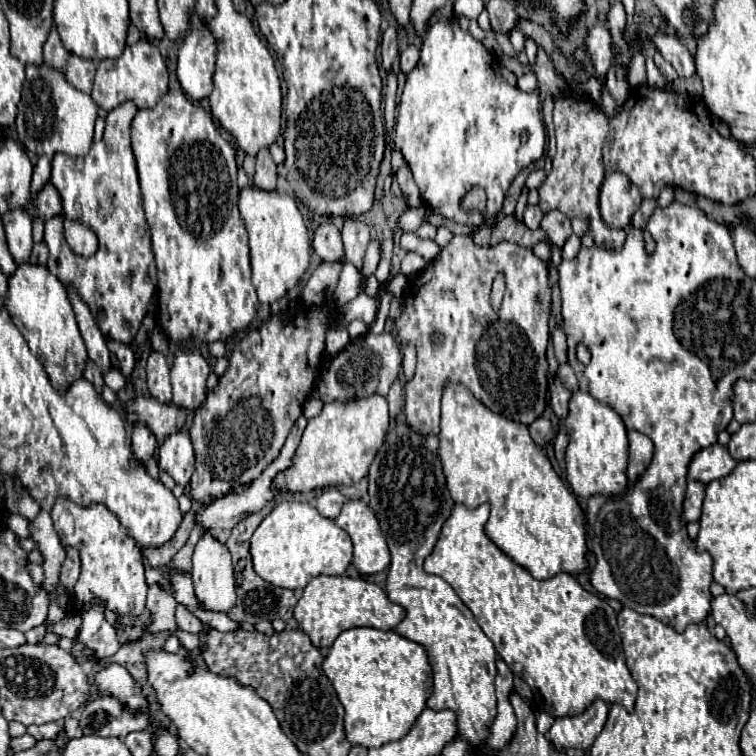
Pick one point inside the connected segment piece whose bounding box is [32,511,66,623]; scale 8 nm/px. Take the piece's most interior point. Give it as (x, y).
(47, 539)

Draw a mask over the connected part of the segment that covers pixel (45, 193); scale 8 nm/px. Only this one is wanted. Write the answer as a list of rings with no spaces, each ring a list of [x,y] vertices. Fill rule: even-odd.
[[[46,183],[38,191],[38,197],[34,197],[34,201],[28,201],[26,211],[32,217],[40,217],[44,221],[50,219],[50,217],[54,217],[54,215],[60,215],[62,213],[62,203],[60,203],[58,191],[50,183]]]

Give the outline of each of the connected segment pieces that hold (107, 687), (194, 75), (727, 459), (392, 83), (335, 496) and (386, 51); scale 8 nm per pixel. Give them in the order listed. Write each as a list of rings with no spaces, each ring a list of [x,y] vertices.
[[[116,663],[106,665],[106,669],[102,669],[96,675],[96,683],[102,693],[108,693],[108,695],[120,699],[130,709],[148,711],[148,701],[138,697],[140,687],[134,683],[134,679],[130,677],[130,673],[124,667],[120,667]]]
[[[194,25],[178,51],[178,81],[194,101],[206,99],[212,93],[214,49],[212,31],[206,25]]]
[[[714,443],[708,449],[700,449],[698,453],[694,453],[688,465],[688,479],[694,479],[706,485],[714,479],[726,477],[734,467],[736,467],[736,461],[730,457],[728,449],[720,443]]]
[[[390,73],[384,93],[384,119],[386,119],[388,135],[392,135],[392,127],[394,127],[394,109],[396,109],[396,75]]]
[[[326,487],[316,503],[316,509],[320,511],[320,515],[324,515],[326,519],[336,519],[342,505],[344,505],[346,497],[336,489],[336,487]]]
[[[388,27],[382,35],[380,43],[380,55],[382,55],[382,67],[390,71],[392,63],[398,59],[398,31],[396,27]]]

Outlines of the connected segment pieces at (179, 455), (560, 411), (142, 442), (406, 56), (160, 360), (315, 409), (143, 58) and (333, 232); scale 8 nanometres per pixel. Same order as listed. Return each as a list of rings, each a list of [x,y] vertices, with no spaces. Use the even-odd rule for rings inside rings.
[[[178,431],[164,439],[158,449],[158,465],[178,483],[188,485],[194,473],[194,449],[190,435],[186,431]]]
[[[554,383],[554,385],[552,385],[552,391],[550,391],[550,403],[552,403],[554,415],[556,415],[558,419],[564,419],[564,417],[566,417],[570,397],[572,397],[572,393],[570,393],[562,383]]]
[[[136,425],[132,431],[132,459],[146,465],[156,451],[156,437],[146,425]]]
[[[408,45],[408,47],[402,51],[402,55],[400,55],[400,69],[402,69],[404,73],[410,73],[410,71],[416,67],[418,59],[420,59],[420,47],[418,47],[418,45]]]
[[[150,351],[146,373],[148,373],[150,395],[160,403],[170,403],[172,387],[170,387],[170,367],[168,367],[166,357],[158,351]]]
[[[312,395],[312,397],[306,401],[306,405],[304,405],[304,415],[306,415],[308,419],[316,417],[316,415],[320,413],[322,405],[324,405],[324,403],[320,401],[320,397],[318,397],[318,395]]]
[[[140,39],[136,45],[126,47],[118,59],[104,59],[98,63],[92,99],[98,107],[106,111],[112,111],[114,107],[128,99],[134,101],[136,107],[144,109],[154,107],[166,91],[168,91],[168,69],[164,59],[156,45],[152,45],[148,39]]]
[[[322,223],[314,231],[312,247],[314,247],[316,255],[322,261],[340,261],[344,257],[344,247],[342,247],[340,231],[332,223]]]

